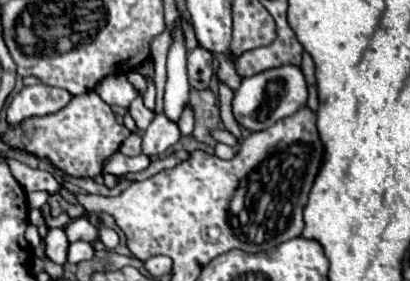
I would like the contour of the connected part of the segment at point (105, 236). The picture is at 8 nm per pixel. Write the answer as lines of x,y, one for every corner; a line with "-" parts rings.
99,227
99,239
103,241
103,245
105,245
107,249
117,247
117,243
119,243
117,233
115,233
113,229
109,229
109,227

